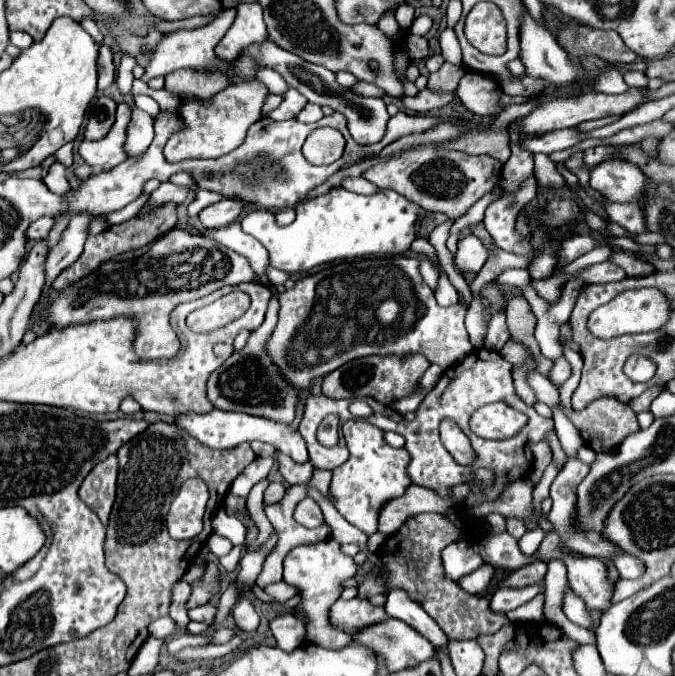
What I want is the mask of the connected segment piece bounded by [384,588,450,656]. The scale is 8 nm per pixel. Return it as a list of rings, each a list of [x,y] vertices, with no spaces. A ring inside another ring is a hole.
[[[392,588],[388,592],[388,600],[386,600],[386,614],[392,618],[398,618],[402,622],[406,622],[408,626],[412,626],[416,632],[420,632],[426,640],[432,642],[432,646],[436,650],[442,650],[448,656],[448,636],[440,630],[440,626],[420,608],[420,604],[416,604],[414,600],[410,600],[410,596],[402,590],[402,588]]]

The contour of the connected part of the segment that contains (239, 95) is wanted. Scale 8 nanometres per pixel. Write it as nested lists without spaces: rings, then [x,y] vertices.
[[[252,80],[230,84],[228,88],[214,94],[214,98],[210,98],[208,102],[182,102],[180,112],[186,122],[186,128],[176,132],[176,136],[166,142],[166,160],[180,162],[184,158],[220,158],[236,150],[244,142],[248,128],[262,118],[262,104],[268,94],[268,88],[260,80]]]

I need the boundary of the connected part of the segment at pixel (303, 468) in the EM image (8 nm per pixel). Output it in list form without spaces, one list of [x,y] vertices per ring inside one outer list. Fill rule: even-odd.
[[[278,452],[276,456],[278,460],[278,466],[280,466],[280,472],[284,476],[284,480],[288,484],[306,484],[310,478],[312,478],[312,470],[314,466],[310,462],[304,462],[304,464],[298,464],[294,462],[290,456]]]

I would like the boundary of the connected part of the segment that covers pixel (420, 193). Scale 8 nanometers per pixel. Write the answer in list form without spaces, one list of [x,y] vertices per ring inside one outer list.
[[[416,148],[406,150],[386,162],[378,162],[368,168],[362,178],[370,180],[378,188],[392,188],[412,202],[422,204],[426,210],[446,212],[450,220],[458,220],[466,210],[488,194],[500,180],[502,164],[492,156],[472,156],[448,148]]]

